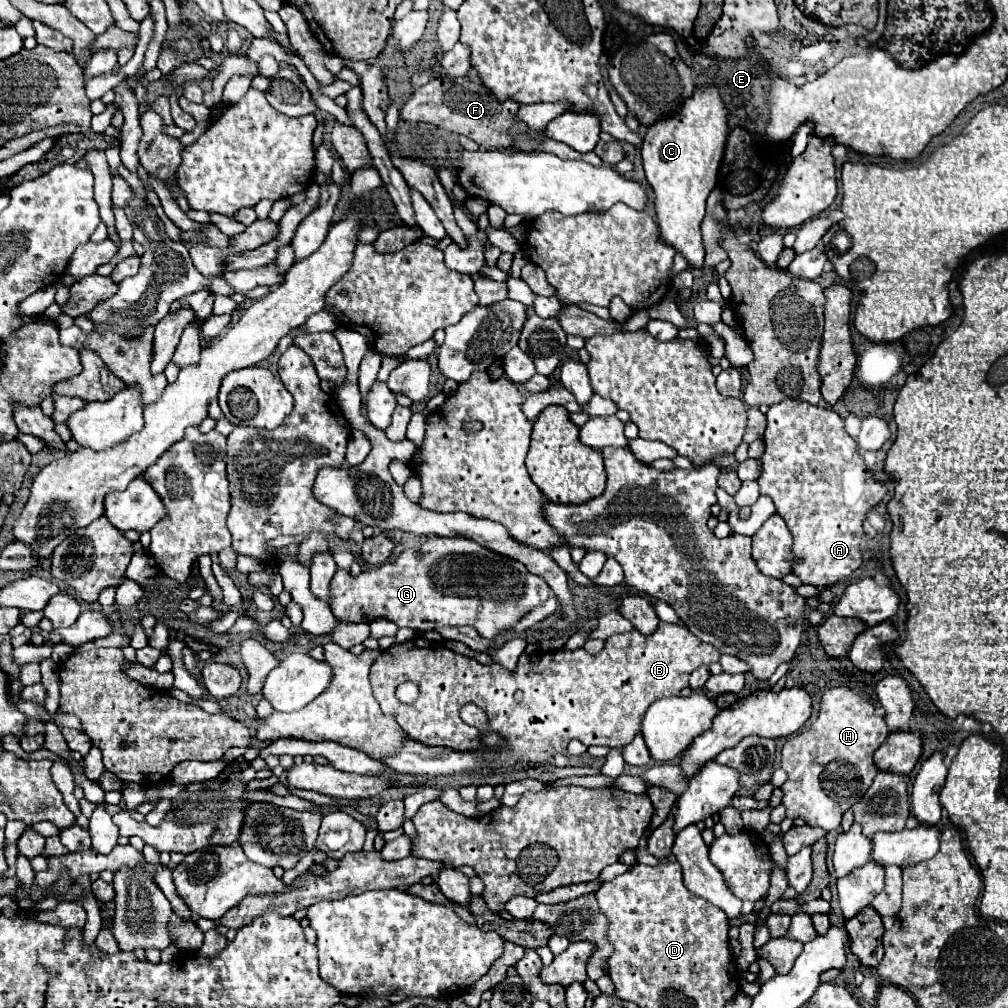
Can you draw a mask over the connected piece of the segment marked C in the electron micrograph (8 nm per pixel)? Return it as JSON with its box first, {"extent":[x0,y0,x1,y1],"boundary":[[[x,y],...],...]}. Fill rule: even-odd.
{"extent":[642,83,728,265],"boundary":[[[716,83],[696,85],[676,115],[648,127],[642,145],[646,179],[656,195],[656,213],[662,239],[682,253],[690,265],[704,265],[704,243],[700,223],[706,213],[706,199],[718,181],[718,167],[728,139],[728,109]]]}

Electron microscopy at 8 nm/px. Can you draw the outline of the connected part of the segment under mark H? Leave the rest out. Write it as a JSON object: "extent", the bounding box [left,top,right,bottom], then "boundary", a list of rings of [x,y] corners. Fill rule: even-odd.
{"extent":[782,687,888,829],"boundary":[[[848,687],[826,689],[816,721],[782,747],[782,769],[788,773],[788,781],[782,785],[786,815],[790,819],[802,817],[810,827],[838,829],[844,811],[860,801],[878,775],[872,755],[888,733],[884,717],[876,713],[870,701]]]}

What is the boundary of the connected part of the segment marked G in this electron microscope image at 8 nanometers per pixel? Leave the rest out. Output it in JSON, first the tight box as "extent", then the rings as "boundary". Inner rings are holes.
{"extent":[330,537,550,639],"boundary":[[[432,537],[418,549],[402,551],[398,557],[394,557],[394,563],[390,561],[380,567],[362,569],[356,577],[350,577],[350,571],[346,569],[338,569],[330,583],[330,609],[340,621],[370,623],[384,617],[394,621],[398,627],[410,627],[420,633],[444,625],[472,625],[484,639],[494,639],[500,631],[512,629],[518,619],[532,611],[532,607],[546,603],[548,597],[550,589],[544,579],[528,573],[528,569],[524,569],[524,565],[520,565],[518,561],[500,557],[498,553],[476,545],[474,541],[464,541],[464,537]]]}

